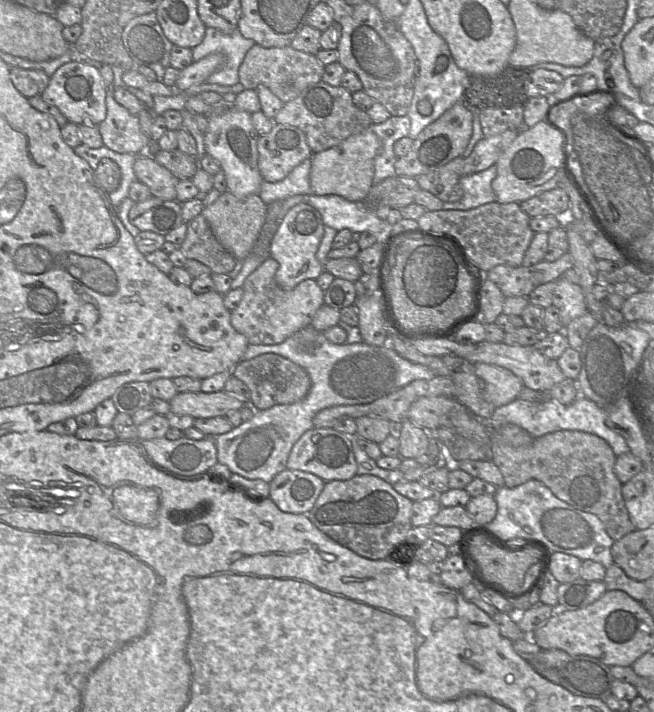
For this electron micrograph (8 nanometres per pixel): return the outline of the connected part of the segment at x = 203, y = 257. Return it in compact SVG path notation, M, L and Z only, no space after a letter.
M202 214L187 222L187 233L180 250L187 259L203 263L214 274L229 274L237 263L216 239Z

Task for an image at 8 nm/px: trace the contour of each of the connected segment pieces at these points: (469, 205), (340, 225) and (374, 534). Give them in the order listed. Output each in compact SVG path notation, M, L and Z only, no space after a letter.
M496 164L486 170L460 178L460 186L463 196L457 202L444 202L443 209L446 210L469 210L480 205L495 202L495 195L491 183L497 175Z
M334 194L308 195L308 204L316 208L322 215L325 226L335 230L349 229L354 234L371 231L375 234L377 241L381 243L381 251L387 248L387 239L398 231L386 220L380 219L374 214L366 200L350 201L344 197Z
M356 474L354 477L348 480L331 480L327 481L324 484L324 487L319 494L313 508L306 514L310 521L327 536L333 539L338 544L352 550L356 554L368 558L368 559L387 559L395 555L396 551L403 551L404 546L408 543L406 542L406 536L408 531L411 529L411 510L412 510L413 501L409 498L398 493L389 482L385 481L374 475L368 474Z

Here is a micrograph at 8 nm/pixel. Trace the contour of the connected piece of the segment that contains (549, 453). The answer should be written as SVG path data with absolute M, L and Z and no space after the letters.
M490 423L489 437L493 463L500 469L506 487L538 480L560 500L596 515L614 541L636 530L625 506L622 483L614 471L617 456L602 438L582 431L561 430L535 438L528 446L514 447L503 443Z

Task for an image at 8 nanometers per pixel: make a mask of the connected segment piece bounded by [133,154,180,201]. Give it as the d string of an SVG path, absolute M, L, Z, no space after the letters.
M137 154L133 169L137 180L147 185L153 196L177 201L176 185L180 179L155 161L151 155Z

